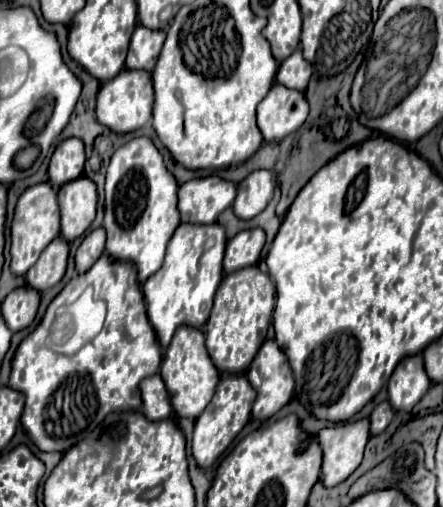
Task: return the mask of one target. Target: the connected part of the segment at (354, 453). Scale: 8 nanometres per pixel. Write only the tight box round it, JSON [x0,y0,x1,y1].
[316,418,370,488]

